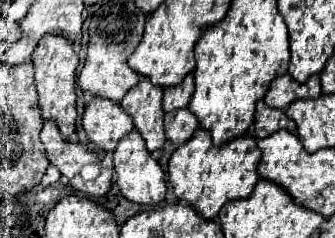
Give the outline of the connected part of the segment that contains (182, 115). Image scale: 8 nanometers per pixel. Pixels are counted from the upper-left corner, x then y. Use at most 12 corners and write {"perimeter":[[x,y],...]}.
{"perimeter":[[187,108],[165,114],[171,142],[189,140],[199,122]]}

